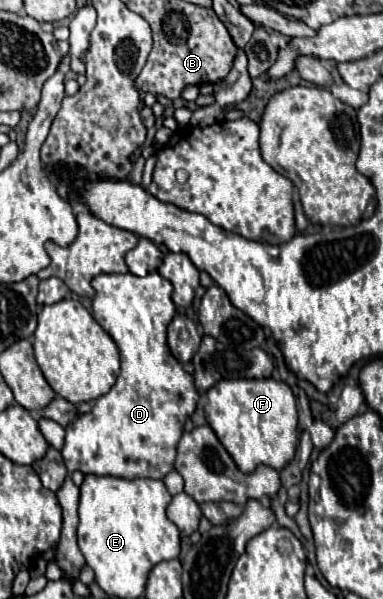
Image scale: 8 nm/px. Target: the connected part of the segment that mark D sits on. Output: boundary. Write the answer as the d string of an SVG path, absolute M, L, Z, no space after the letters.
M131 272L127 274L99 274L93 278L93 288L95 288L95 298L93 298L93 318L107 330L107 334L115 340L115 344L119 346L119 352L121 352L121 374L117 376L117 382L113 384L113 388L97 398L97 404L91 408L91 412L83 414L79 420L75 420L73 424L67 426L67 436L65 436L65 446L61 450L63 454L63 460L65 460L65 466L69 472L75 472L75 470L81 470L83 474L97 474L97 476L115 476L115 478L125 478L125 480L135 480L135 478L165 478L171 470L173 470L173 464L175 464L175 448L177 448L177 442L183 434L183 424L187 420L187 416L193 414L195 406L197 406L197 400L199 400L199 392L195 390L193 386L193 378L191 374L187 374L181 364L171 356L169 348L167 348L167 324L173 320L175 316L175 304L171 300L171 292L173 292L173 286L169 284L169 280L165 280L163 276L159 276L157 272L149 274L149 276L135 276Z

